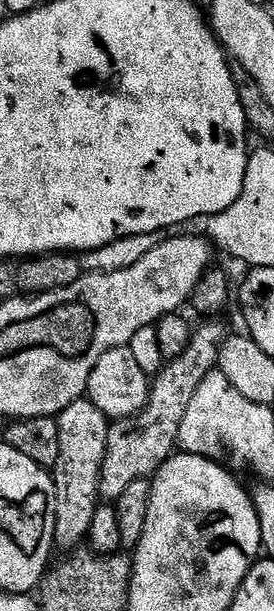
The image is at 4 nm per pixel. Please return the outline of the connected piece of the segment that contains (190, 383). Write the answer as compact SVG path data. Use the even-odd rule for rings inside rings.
M209 320L193 331L187 350L174 360L168 361L157 373L149 390L149 402L137 416L128 420L118 420L109 429L107 458L101 471L101 500L116 502L131 486L131 482L149 480L160 470L178 447L179 426L183 426L183 417L188 406L207 374L217 367L218 354L228 339L229 330L219 324L220 321Z

